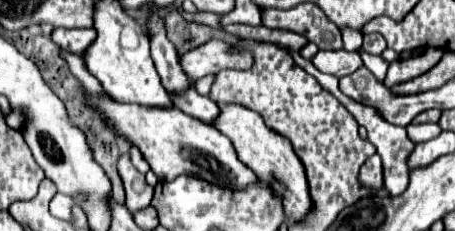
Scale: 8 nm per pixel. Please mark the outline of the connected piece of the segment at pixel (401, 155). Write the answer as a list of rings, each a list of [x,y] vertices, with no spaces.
[[[277,44],[278,47],[283,49],[287,49],[289,53],[291,53],[293,59],[297,65],[299,65],[302,69],[304,69],[307,73],[313,75],[319,84],[323,87],[323,89],[329,91],[334,97],[339,99],[345,107],[347,107],[347,111],[357,119],[357,123],[359,125],[363,125],[365,129],[367,129],[367,139],[375,145],[375,149],[377,149],[377,155],[381,157],[381,161],[383,161],[383,179],[385,179],[385,191],[389,193],[389,195],[401,195],[403,191],[405,191],[405,187],[407,187],[407,179],[409,179],[409,167],[407,167],[407,155],[411,153],[411,147],[413,147],[413,141],[407,137],[407,133],[405,133],[405,129],[403,127],[397,127],[397,125],[393,125],[393,123],[389,123],[375,107],[367,107],[367,105],[363,105],[363,103],[359,103],[359,101],[355,101],[355,99],[351,99],[351,97],[347,97],[339,88],[339,79],[333,75],[325,74],[320,72],[311,61],[307,61],[301,57],[299,52],[291,51],[288,47],[285,47],[281,44]]]

